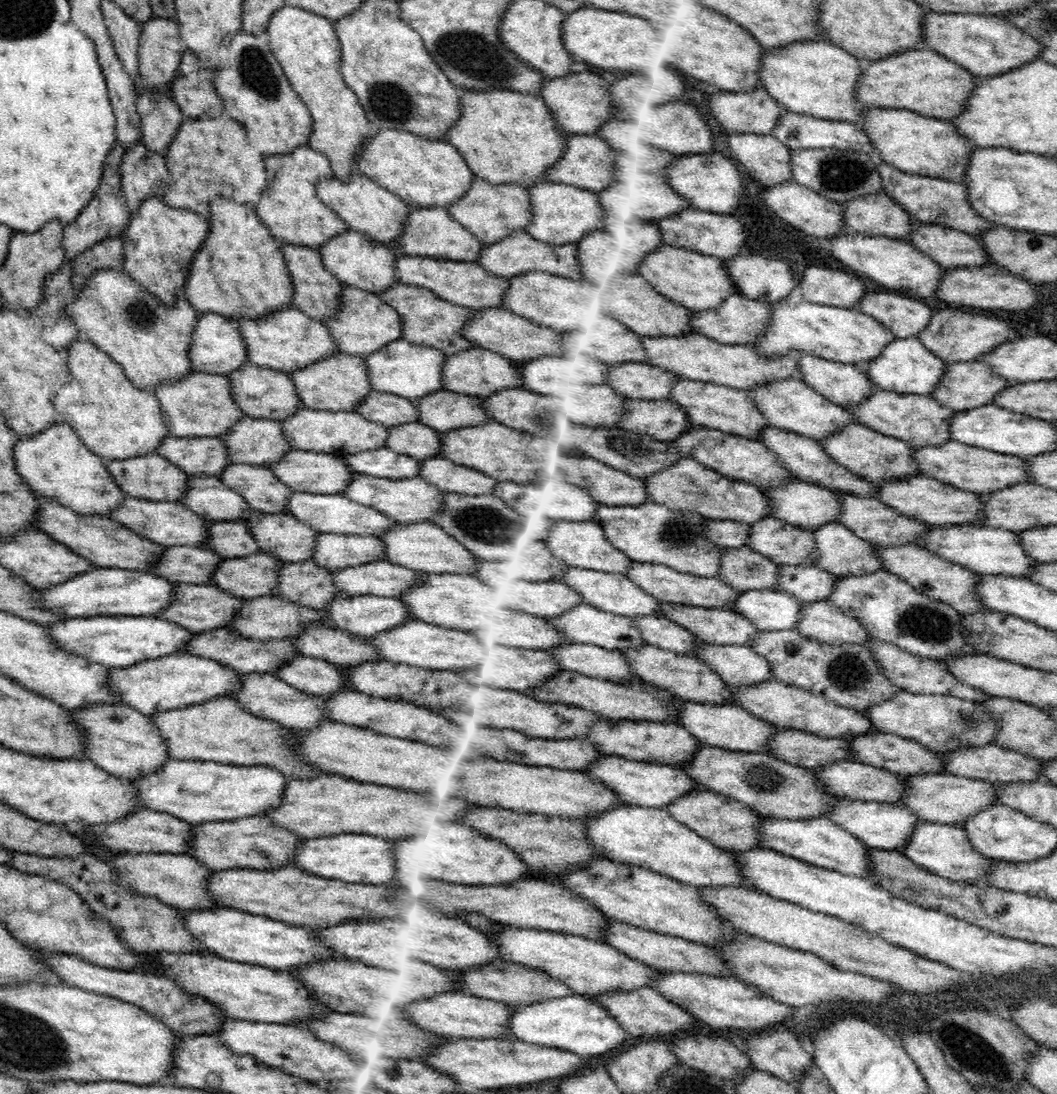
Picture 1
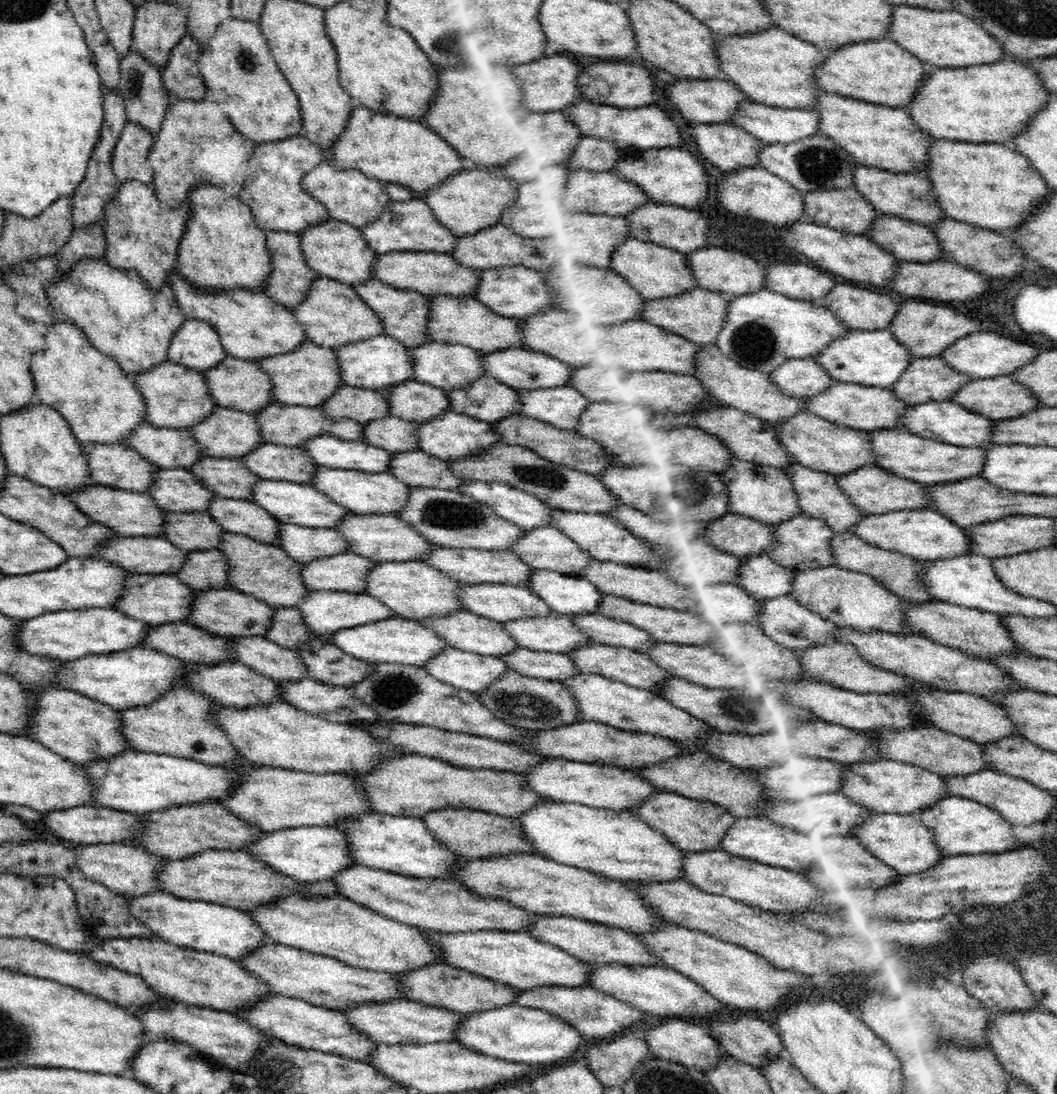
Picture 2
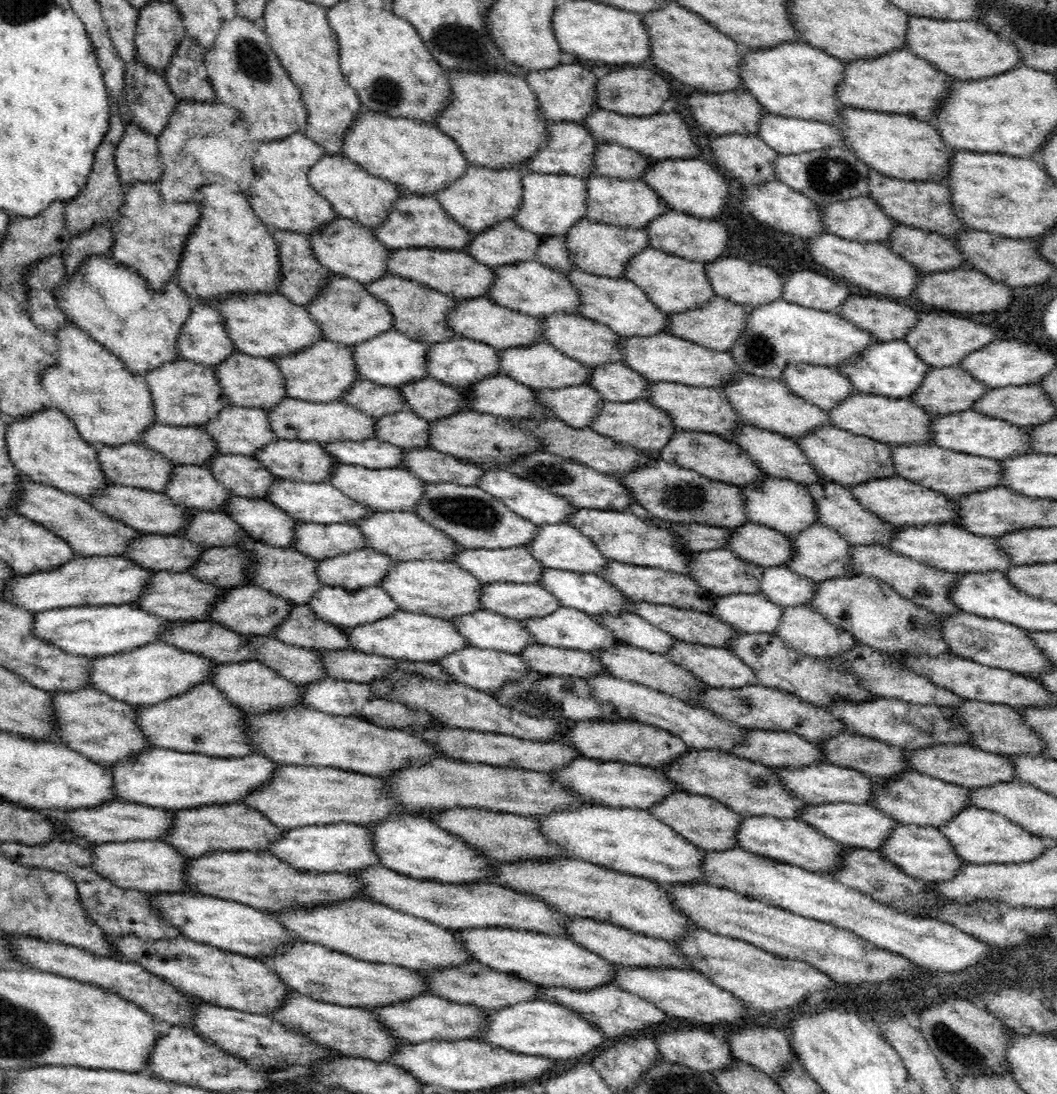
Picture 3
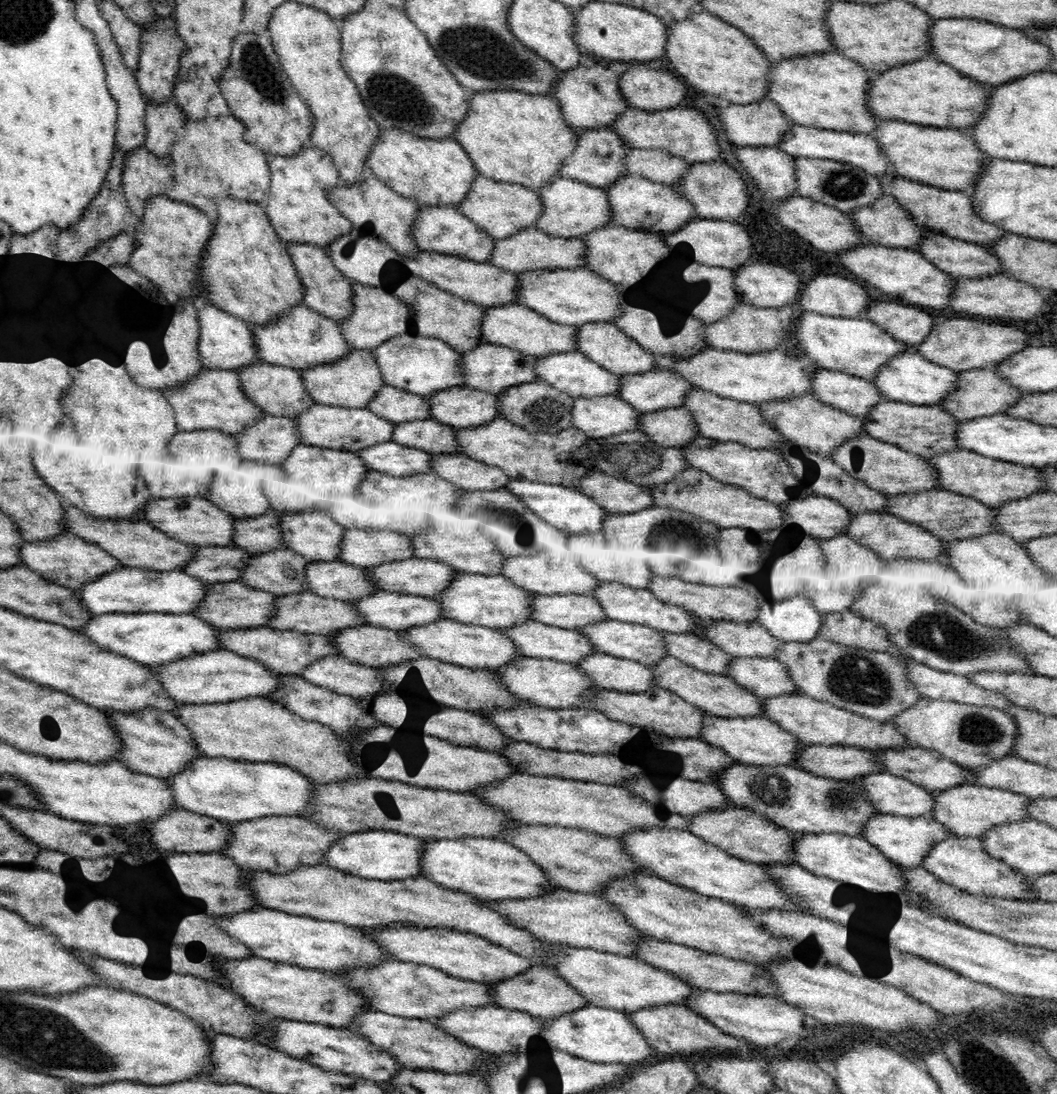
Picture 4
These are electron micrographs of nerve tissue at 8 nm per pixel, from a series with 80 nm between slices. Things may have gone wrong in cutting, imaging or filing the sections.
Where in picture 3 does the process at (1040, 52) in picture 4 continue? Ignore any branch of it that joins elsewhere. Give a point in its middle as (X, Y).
(966, 50)

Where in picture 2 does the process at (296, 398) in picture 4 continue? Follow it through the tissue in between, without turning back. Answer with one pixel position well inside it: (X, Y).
(238, 384)

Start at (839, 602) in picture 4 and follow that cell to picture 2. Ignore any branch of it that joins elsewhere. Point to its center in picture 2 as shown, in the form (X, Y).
(761, 577)

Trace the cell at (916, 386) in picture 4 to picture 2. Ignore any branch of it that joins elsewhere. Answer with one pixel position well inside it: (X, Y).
(870, 358)

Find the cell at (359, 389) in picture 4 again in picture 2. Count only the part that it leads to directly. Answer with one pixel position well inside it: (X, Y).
(309, 376)

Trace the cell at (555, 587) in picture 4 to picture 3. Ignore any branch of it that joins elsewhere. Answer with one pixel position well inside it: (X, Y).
(514, 565)

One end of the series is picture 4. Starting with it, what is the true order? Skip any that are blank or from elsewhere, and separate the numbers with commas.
4, 1, 3, 2

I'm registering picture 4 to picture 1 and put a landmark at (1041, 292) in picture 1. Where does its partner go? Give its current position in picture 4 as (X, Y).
(1032, 298)

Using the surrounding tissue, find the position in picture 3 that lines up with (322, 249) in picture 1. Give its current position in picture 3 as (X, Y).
(324, 242)

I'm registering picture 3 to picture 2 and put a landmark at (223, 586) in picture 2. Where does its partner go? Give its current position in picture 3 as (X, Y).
(220, 579)

